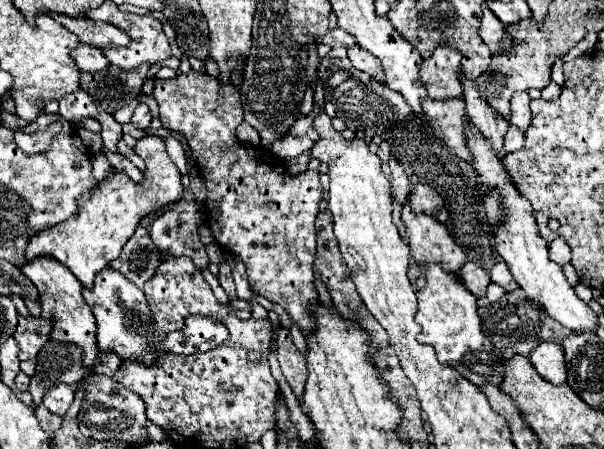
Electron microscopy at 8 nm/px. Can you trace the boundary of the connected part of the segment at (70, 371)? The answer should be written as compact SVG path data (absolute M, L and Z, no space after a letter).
M54 340L46 342L46 348L38 352L36 374L32 376L28 388L34 408L42 404L44 394L54 388L54 384L76 384L84 378L84 372L86 368L82 368L82 348L76 344L58 344Z

